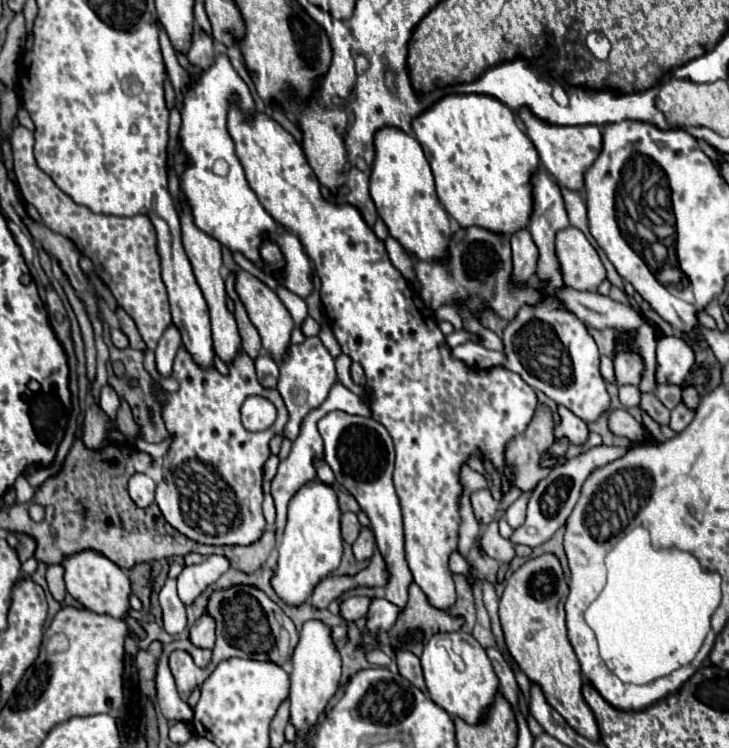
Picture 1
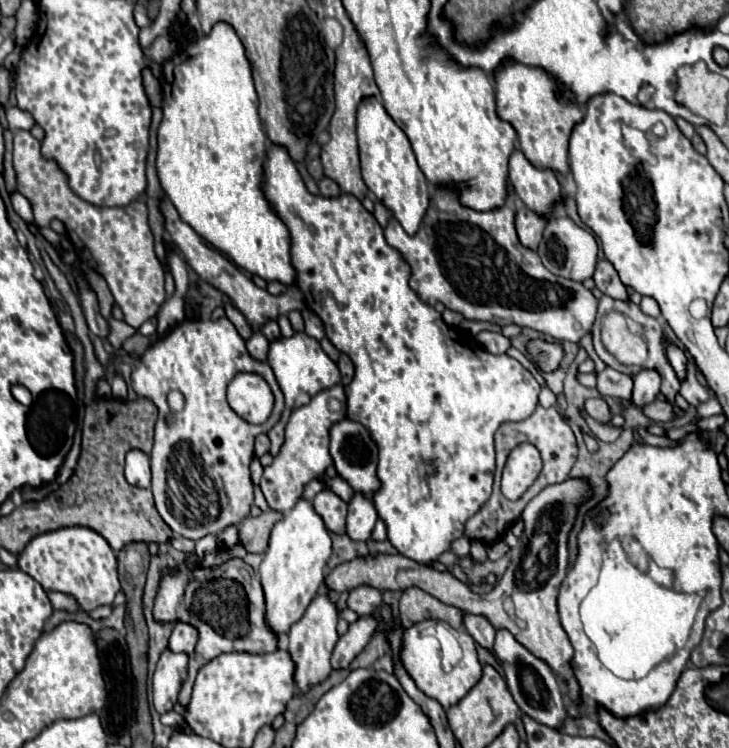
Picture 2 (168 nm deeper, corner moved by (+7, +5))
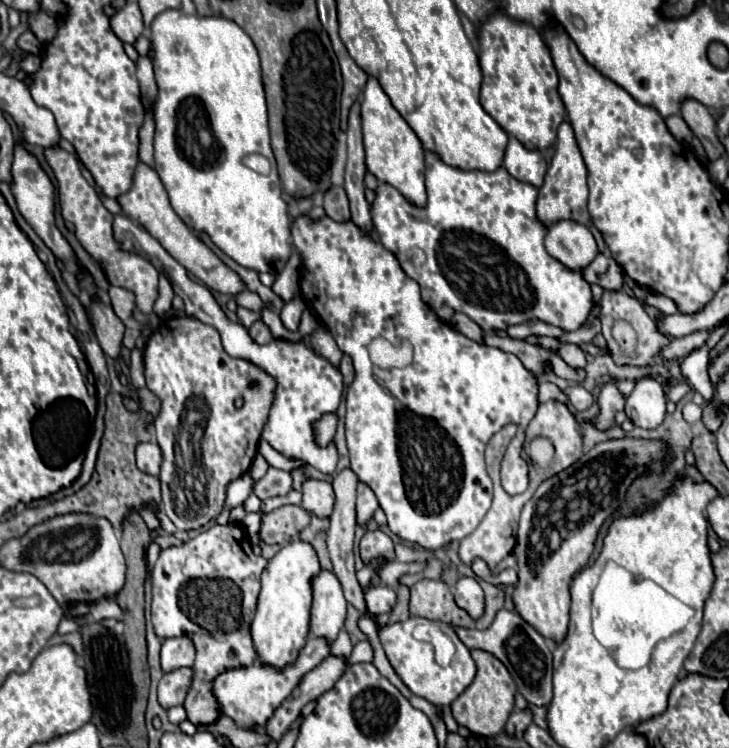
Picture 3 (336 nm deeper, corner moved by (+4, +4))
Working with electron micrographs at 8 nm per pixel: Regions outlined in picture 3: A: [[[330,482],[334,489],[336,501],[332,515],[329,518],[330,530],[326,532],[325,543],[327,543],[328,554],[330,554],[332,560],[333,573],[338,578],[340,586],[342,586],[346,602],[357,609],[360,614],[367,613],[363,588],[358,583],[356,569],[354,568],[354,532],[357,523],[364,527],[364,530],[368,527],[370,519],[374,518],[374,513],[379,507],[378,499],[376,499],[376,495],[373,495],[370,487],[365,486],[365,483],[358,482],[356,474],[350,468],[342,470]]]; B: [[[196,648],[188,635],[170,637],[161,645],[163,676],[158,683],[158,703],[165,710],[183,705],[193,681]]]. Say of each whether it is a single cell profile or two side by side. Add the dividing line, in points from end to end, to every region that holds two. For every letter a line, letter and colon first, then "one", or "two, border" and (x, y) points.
A: two, border (359, 482), (356, 486), (354, 502), (355, 520), (357, 522)
B: two, border (192, 667), (179, 666), (163, 672)

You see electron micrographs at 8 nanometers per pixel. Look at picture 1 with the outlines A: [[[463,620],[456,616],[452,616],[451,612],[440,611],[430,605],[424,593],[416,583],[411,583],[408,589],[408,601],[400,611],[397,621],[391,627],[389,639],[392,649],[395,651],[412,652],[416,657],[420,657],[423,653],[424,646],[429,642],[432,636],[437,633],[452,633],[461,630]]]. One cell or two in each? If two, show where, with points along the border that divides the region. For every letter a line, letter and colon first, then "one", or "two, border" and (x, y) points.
A: one

